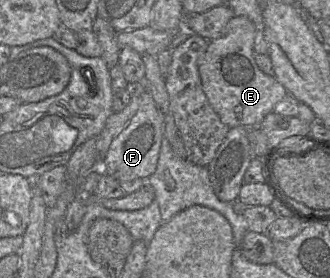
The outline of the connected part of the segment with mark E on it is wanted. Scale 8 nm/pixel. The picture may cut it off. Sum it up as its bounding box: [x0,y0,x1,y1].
[198,16,289,128]

